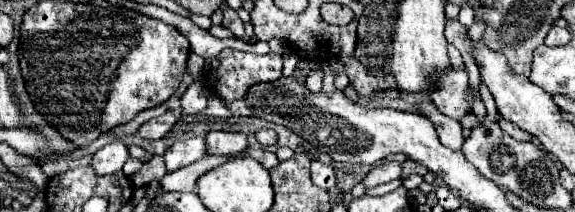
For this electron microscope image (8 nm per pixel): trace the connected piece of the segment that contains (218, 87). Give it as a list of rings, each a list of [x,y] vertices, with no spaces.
[[[226,48],[218,54],[218,68],[210,70],[204,78],[206,84],[210,82],[210,86],[216,90],[218,96],[222,96],[224,100],[240,100],[246,96],[246,92],[260,84],[260,82],[274,82],[282,76],[282,56],[278,54],[266,54],[266,56],[258,56],[252,52],[236,52],[232,48]]]

